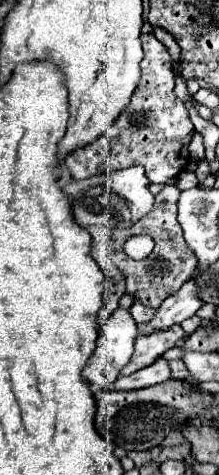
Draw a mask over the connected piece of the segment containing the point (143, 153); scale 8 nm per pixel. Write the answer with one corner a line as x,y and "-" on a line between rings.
142,35
142,47
142,79
132,95
126,113
122,113
112,129
98,137
98,141
74,151
70,157
64,159
64,165
68,167
72,179
86,179
130,165
144,165
150,183
166,183
170,177
176,177
186,167
194,125
188,117
186,105
174,95
170,53
154,35

